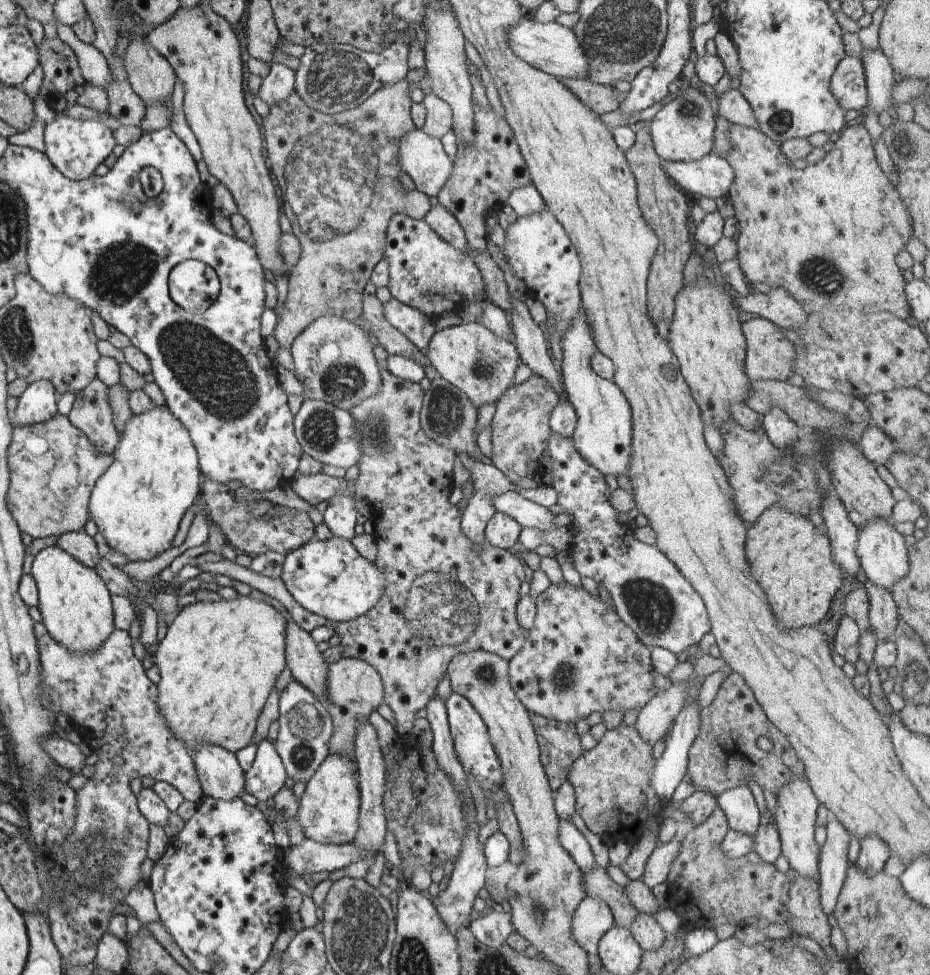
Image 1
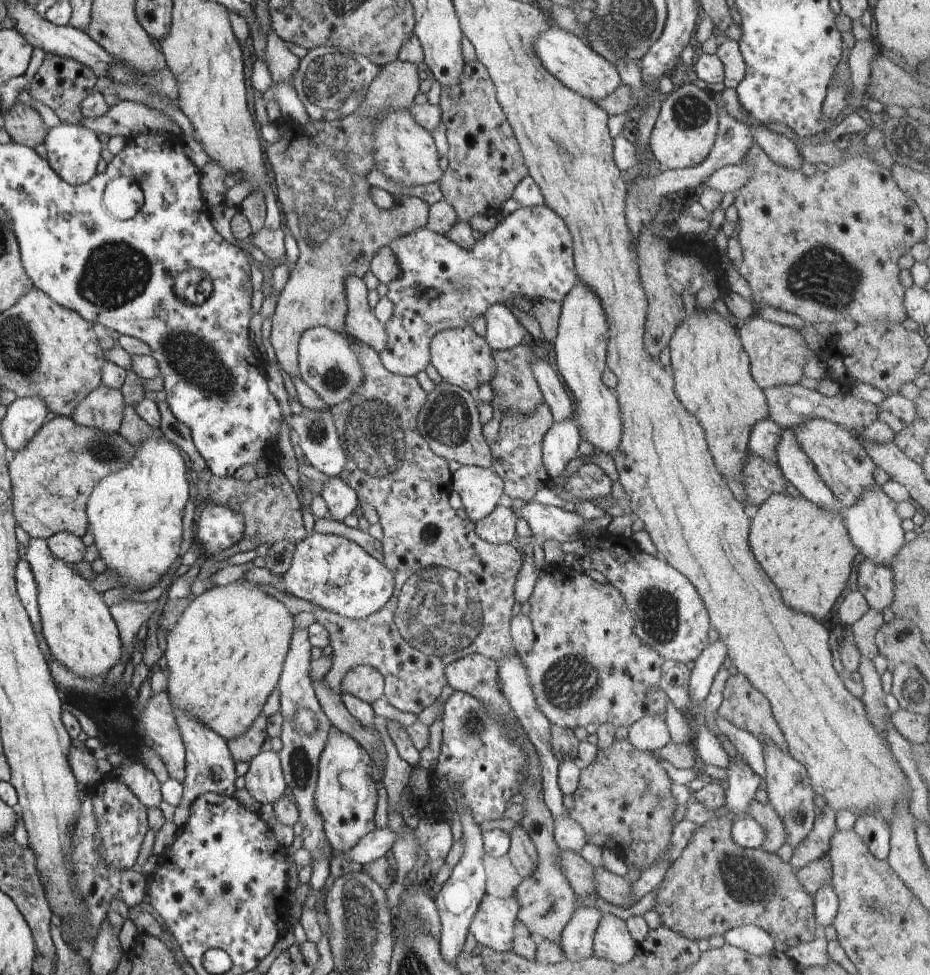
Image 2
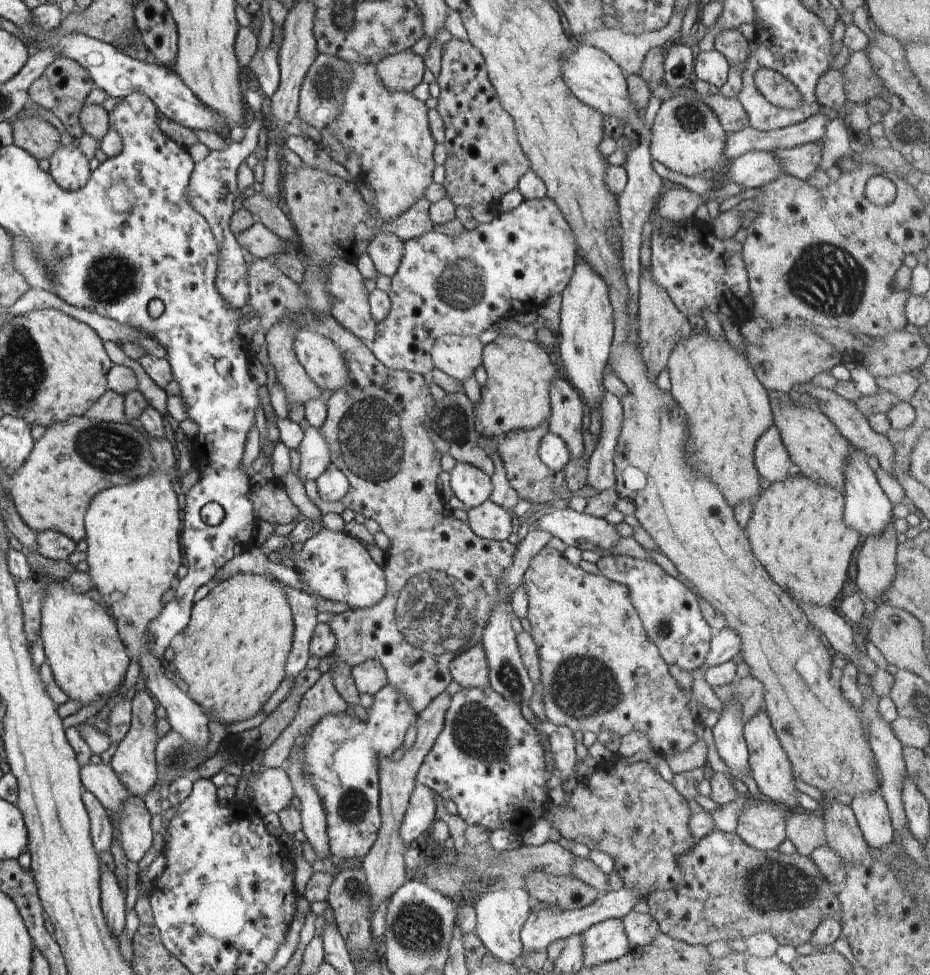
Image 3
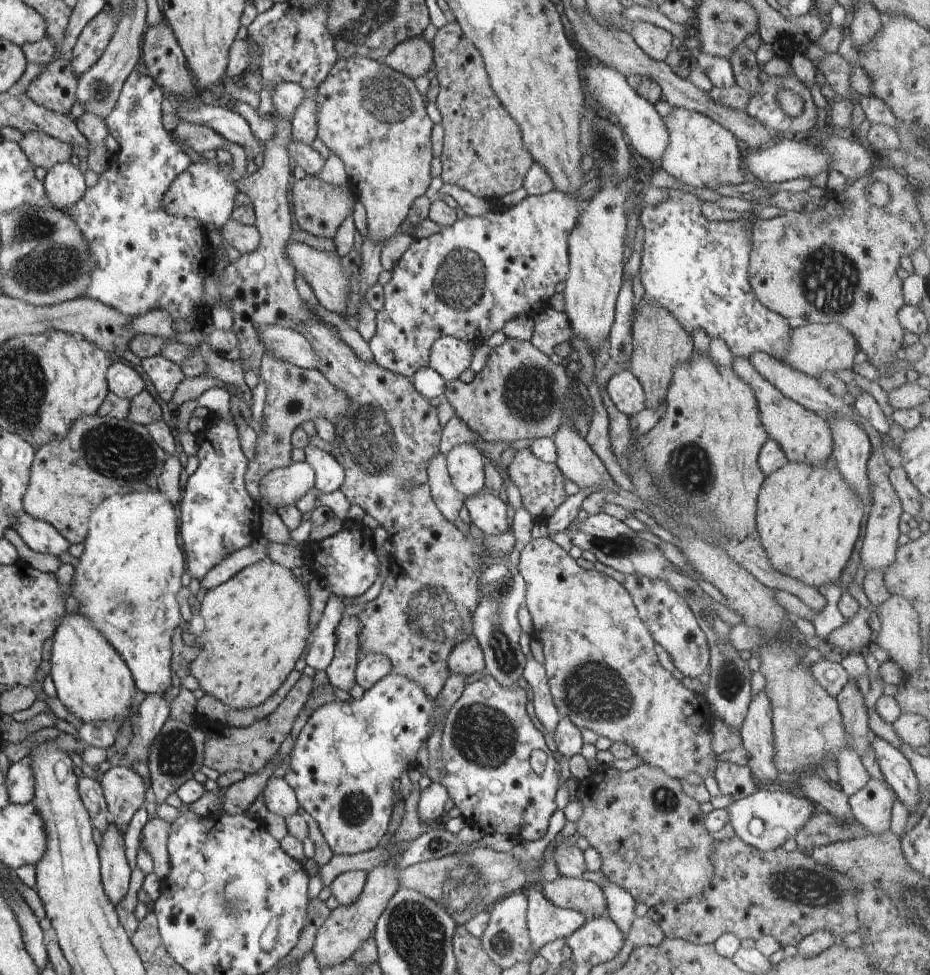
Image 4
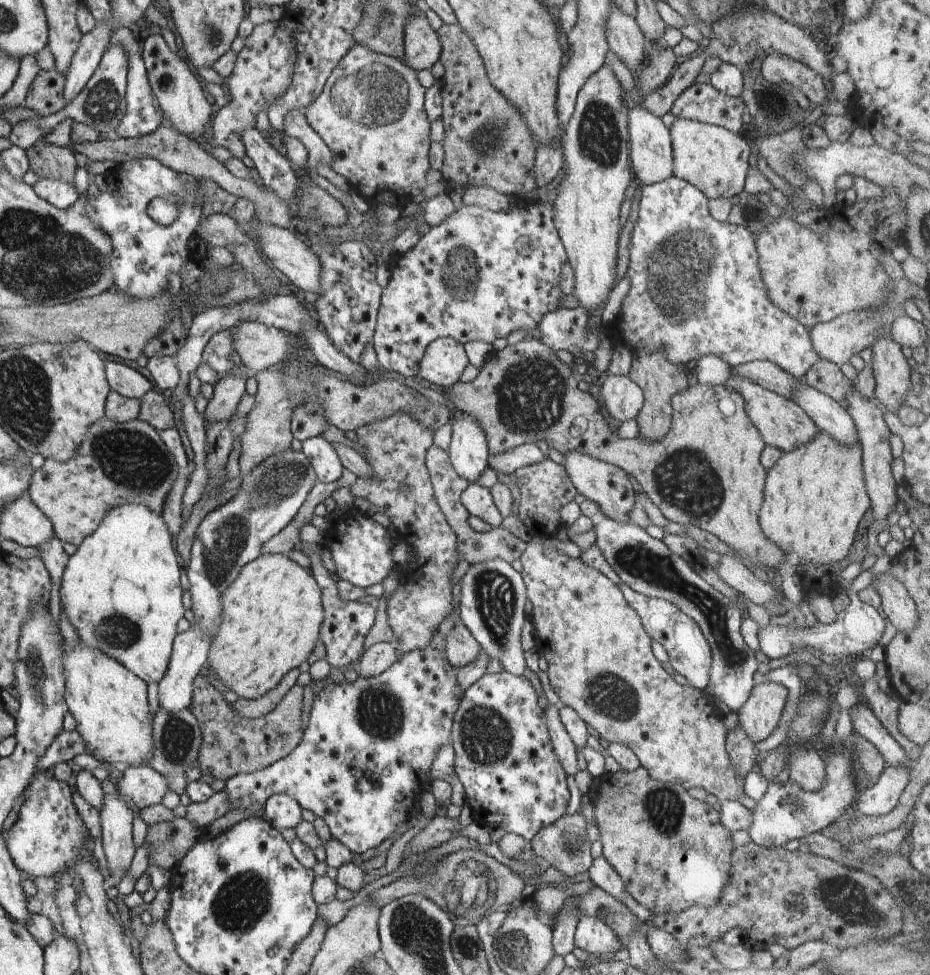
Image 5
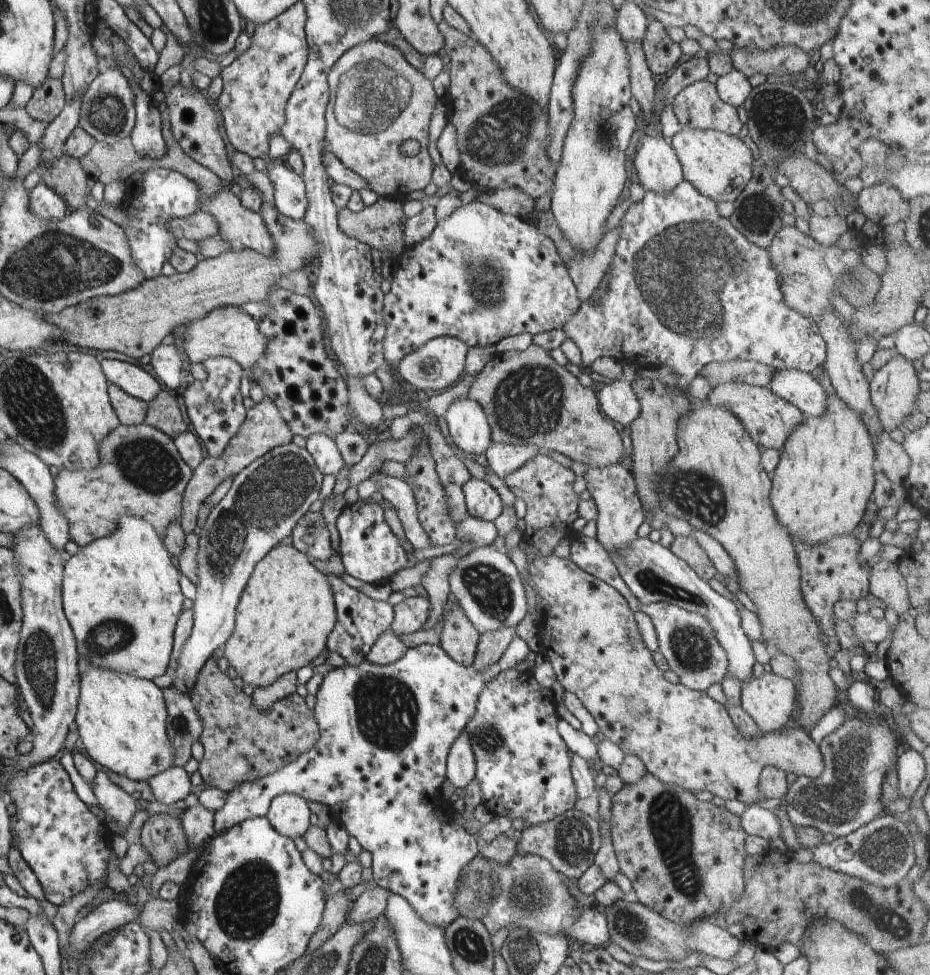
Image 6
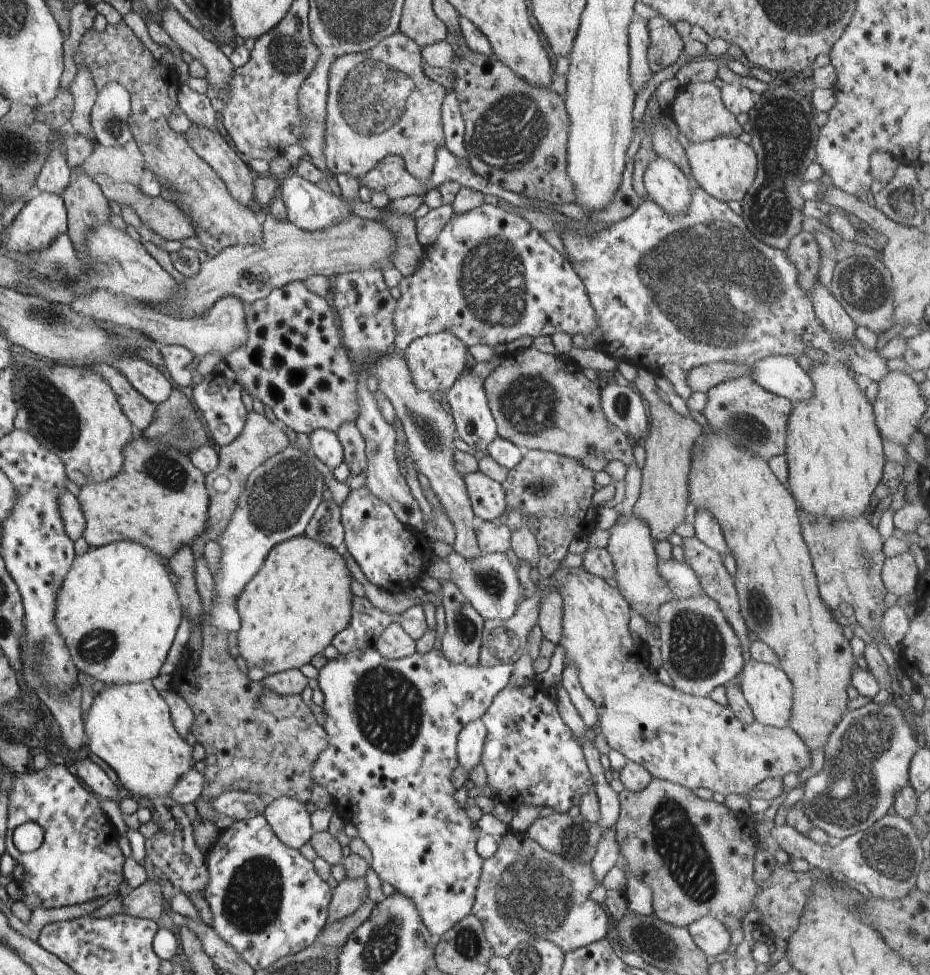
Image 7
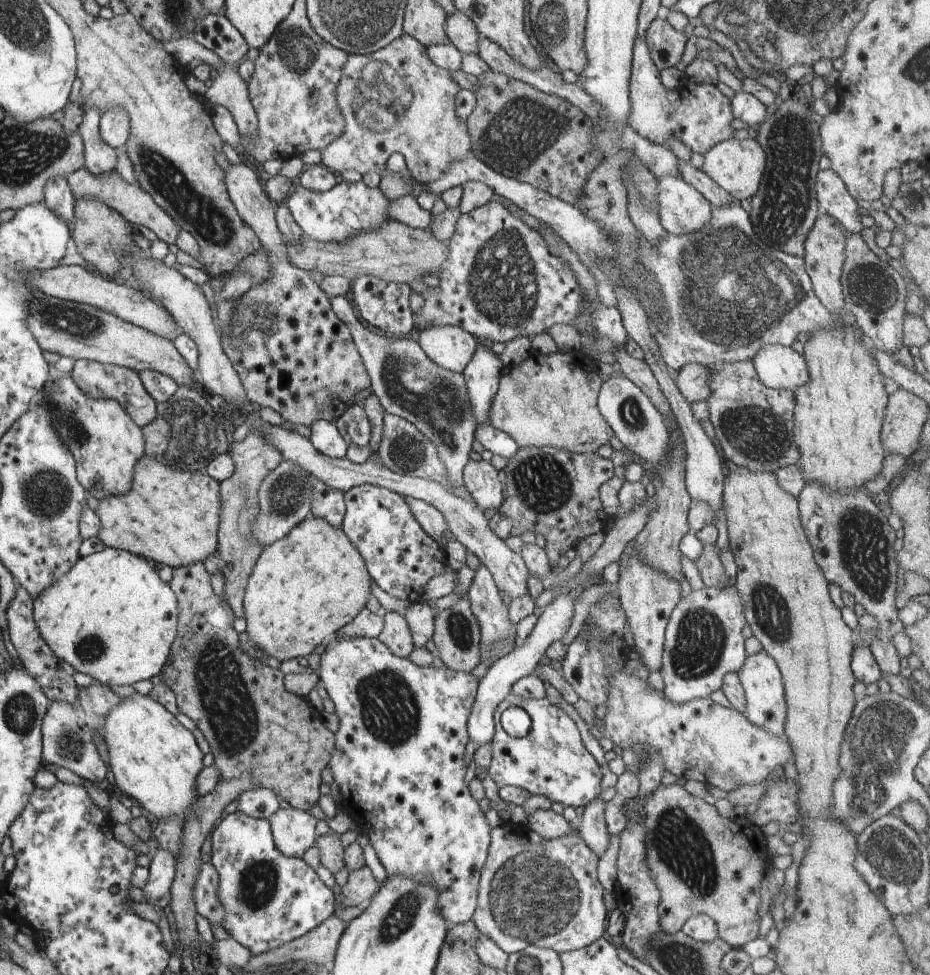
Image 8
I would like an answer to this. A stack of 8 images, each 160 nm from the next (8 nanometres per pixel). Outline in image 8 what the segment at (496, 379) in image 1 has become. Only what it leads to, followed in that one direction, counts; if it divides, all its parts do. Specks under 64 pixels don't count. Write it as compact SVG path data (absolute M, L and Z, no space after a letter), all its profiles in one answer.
M448 325L427 327L418 338L418 346L442 370L463 374L480 344L462 328Z

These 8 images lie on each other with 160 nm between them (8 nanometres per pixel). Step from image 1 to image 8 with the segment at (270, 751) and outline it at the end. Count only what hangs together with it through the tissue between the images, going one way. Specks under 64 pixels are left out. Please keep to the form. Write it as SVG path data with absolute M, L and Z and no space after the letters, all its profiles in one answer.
M288 806L278 808L268 818L274 843L286 856L302 859L304 852L315 845L317 819L306 811Z

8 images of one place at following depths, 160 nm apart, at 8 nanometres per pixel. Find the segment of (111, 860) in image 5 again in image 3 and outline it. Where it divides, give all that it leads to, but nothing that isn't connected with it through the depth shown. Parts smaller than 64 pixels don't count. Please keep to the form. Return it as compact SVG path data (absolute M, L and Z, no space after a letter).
M105 866L102 876L103 912L109 927L120 936L126 922L126 891L121 887L113 866Z

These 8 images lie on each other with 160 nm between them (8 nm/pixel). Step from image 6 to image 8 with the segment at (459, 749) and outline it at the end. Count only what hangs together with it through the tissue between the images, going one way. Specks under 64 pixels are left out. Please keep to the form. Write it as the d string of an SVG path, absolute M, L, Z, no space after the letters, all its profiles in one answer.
M578 586L570 590L570 594L560 594L554 598L543 611L537 612L538 622L523 643L519 642L511 650L498 658L489 668L486 675L480 679L478 694L472 706L472 712L467 721L468 740L475 745L482 746L493 740L495 734L494 712L498 704L511 694L512 686L523 677L532 675L536 672L537 665L546 655L548 646L555 641L561 641L568 628L570 628L572 616L574 614L574 602L576 598L585 590L585 586Z

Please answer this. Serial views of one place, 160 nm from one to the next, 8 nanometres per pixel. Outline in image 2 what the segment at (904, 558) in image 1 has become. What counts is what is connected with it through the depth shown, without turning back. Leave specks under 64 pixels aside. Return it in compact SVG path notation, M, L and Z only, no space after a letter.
M881 486L868 487L856 499L856 502L843 511L846 530L854 546L864 554L866 559L873 560L876 564L890 566L893 558L906 544L904 541L905 530L902 529L903 519L897 511L897 502L894 502Z

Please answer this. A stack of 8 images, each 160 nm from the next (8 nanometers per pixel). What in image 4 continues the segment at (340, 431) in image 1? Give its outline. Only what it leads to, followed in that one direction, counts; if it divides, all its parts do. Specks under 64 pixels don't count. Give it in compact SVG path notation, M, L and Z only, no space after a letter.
M291 461L289 465L268 471L259 482L261 498L277 512L296 505L306 493L315 490L315 472L308 462Z

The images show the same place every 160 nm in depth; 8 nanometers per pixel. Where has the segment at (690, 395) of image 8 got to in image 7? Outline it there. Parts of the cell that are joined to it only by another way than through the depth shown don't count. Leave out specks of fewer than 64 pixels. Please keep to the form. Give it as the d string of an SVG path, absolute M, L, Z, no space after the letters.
M720 361L718 364L700 365L699 367L693 368L687 374L687 383L692 393L704 393L706 394L714 385L723 383L724 381L732 380L733 378L750 375L750 366L746 368L744 365L737 365L727 363L726 361Z

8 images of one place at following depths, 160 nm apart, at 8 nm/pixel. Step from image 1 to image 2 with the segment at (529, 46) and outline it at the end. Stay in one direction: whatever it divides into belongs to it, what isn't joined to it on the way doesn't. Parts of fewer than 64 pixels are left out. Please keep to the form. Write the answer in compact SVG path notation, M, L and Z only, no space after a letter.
M554 24L535 39L534 50L548 72L551 72L564 86L591 101L606 98L623 83L618 69L608 59L598 54L580 37Z

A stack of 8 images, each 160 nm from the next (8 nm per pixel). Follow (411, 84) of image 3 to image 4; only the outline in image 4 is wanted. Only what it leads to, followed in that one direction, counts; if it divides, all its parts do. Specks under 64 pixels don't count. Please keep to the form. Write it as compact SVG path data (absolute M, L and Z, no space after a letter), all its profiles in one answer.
M422 35L397 44L384 60L386 66L410 77L412 80L431 70L433 48Z

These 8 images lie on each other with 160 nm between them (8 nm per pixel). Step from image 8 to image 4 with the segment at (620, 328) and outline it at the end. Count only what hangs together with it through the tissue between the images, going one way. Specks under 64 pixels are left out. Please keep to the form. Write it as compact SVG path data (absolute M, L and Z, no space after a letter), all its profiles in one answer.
M600 178L592 179L582 188L581 192L575 195L567 195L558 190L552 190L541 195L528 195L516 205L512 205L510 210L508 210L508 208L502 210L502 212L494 212L494 210L491 212L488 210L483 215L477 217L471 217L466 214L464 218L458 219L451 227L441 227L440 232L436 232L427 238L416 238L410 245L410 248L400 257L396 266L391 270L391 280L383 286L385 303L377 313L376 330L372 340L369 342L374 361L393 373L400 373L412 379L419 368L429 366L430 349L437 338L450 335L471 343L474 341L486 342L492 334L500 336L501 330L508 320L518 318L518 316L533 315L549 306L550 298L556 293L556 286L558 286L559 282L566 280L569 271L569 250L567 241L569 232L574 228L580 210L587 201L587 196L591 197L601 187L601 184Z

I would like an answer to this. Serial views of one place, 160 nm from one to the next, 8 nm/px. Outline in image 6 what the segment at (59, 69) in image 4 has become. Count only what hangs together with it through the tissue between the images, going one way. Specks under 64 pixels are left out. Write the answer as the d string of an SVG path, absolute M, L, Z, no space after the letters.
M48 78L42 86L34 89L25 109L34 120L50 124L67 103L63 82Z

